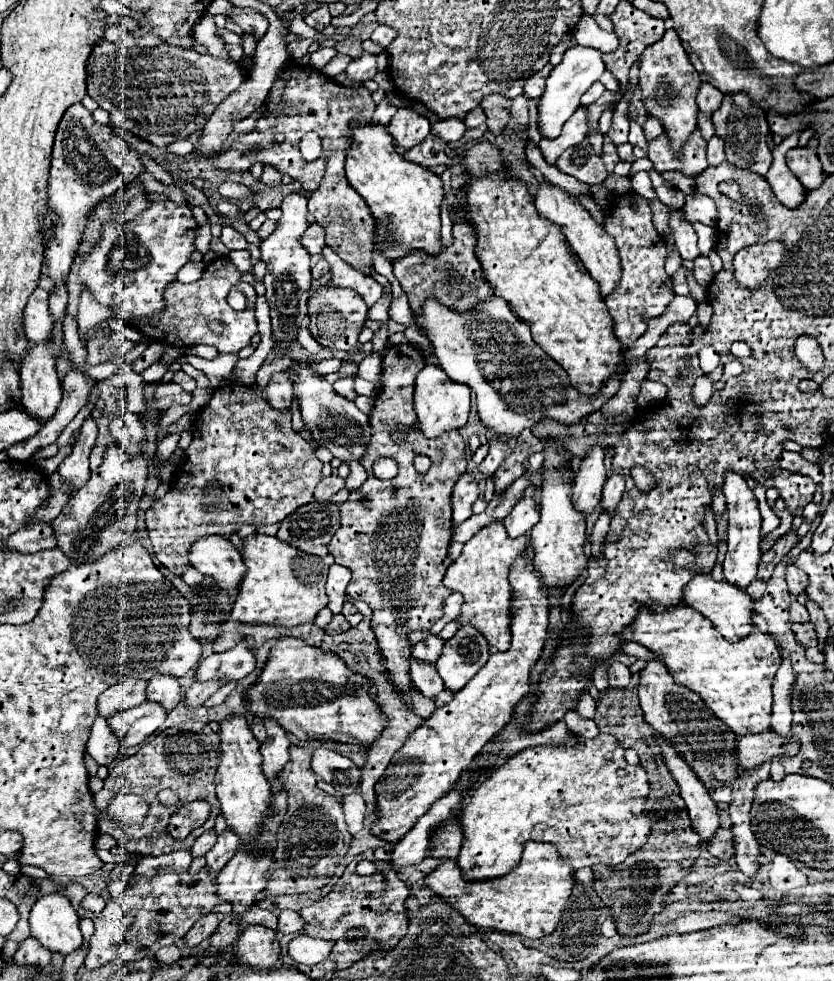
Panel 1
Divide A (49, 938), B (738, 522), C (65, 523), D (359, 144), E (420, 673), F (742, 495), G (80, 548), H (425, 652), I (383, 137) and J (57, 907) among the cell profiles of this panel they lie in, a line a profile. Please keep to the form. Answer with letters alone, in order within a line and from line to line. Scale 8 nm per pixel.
A J
B F
C G
D I
E
H

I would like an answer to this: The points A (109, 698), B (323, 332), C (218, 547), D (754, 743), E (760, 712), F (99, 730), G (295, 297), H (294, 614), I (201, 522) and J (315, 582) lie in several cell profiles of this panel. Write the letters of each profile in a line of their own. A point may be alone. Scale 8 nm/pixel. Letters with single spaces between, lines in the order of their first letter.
A
B
C
D
E
F
G
H J
I

